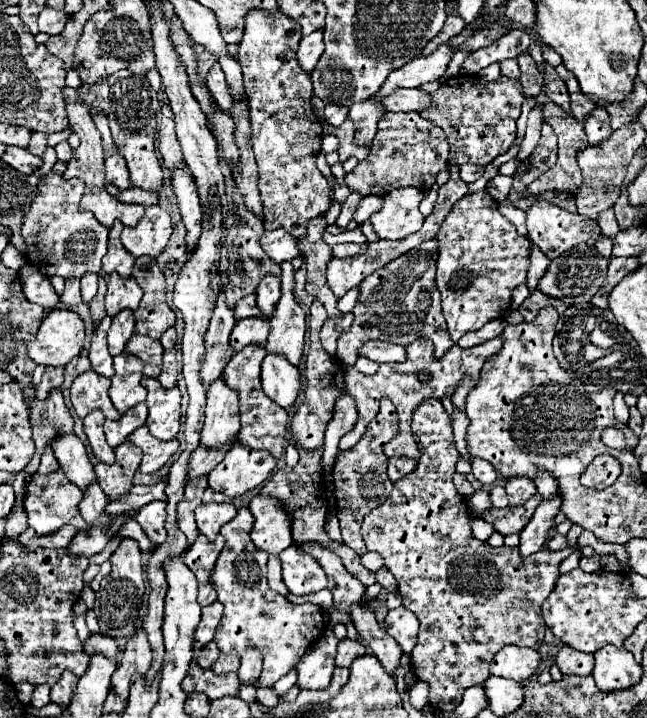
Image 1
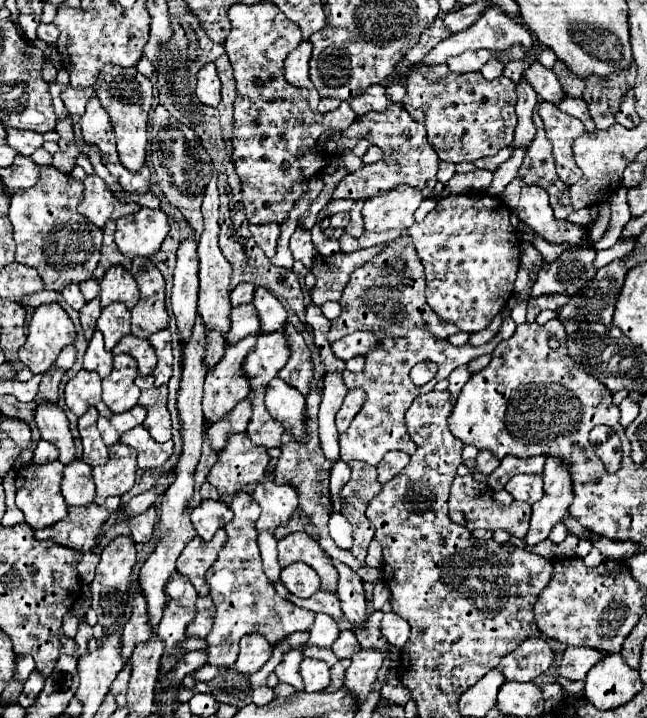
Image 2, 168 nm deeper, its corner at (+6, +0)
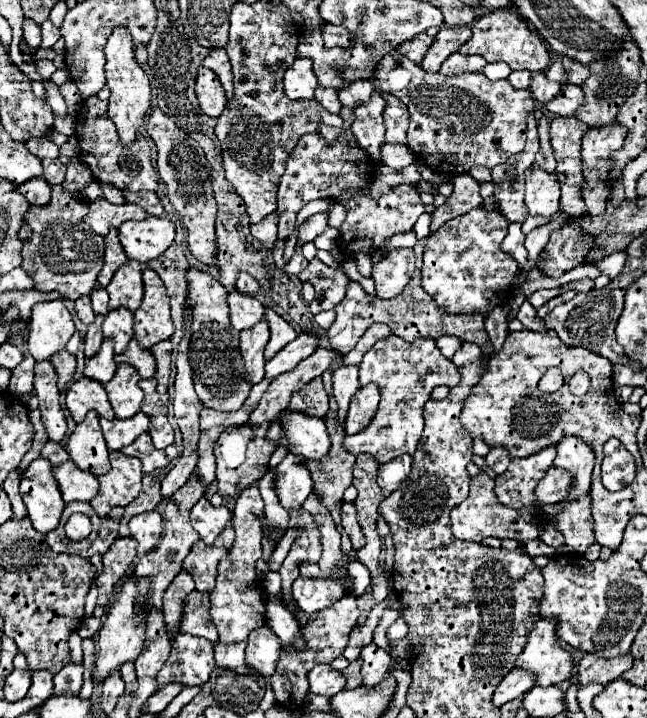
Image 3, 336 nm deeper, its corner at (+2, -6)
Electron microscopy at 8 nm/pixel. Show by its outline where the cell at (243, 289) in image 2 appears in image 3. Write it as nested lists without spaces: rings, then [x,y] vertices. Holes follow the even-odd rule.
[[[239,273],[239,277],[237,277],[237,291],[245,293],[245,295],[255,295],[257,289],[259,289],[259,283],[251,275]]]

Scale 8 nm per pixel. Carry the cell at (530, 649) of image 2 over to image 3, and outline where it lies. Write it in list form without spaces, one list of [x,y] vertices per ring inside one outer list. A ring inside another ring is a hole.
[[[537,617],[529,641],[517,659],[517,667],[533,671],[537,675],[537,685],[541,687],[559,685],[573,677],[575,661],[571,653],[559,645],[555,627],[555,619]]]

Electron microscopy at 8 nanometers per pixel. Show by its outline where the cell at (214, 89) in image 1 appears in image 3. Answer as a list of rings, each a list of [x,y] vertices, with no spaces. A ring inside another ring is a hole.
[[[201,67],[197,73],[195,95],[199,99],[201,111],[209,117],[219,117],[227,103],[227,97],[225,97],[223,85],[219,83],[219,77],[211,69],[205,69],[205,67]]]

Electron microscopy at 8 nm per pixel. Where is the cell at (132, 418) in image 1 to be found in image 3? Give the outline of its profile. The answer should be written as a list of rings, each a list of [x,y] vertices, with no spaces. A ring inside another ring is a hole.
[[[137,413],[131,419],[101,419],[101,429],[107,441],[107,447],[111,451],[117,451],[125,445],[131,445],[141,433],[145,433],[149,429],[149,417],[145,413]]]

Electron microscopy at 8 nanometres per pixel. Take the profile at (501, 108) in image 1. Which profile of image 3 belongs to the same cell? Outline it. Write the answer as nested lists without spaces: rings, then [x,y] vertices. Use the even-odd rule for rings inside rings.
[[[399,51],[383,55],[379,67],[375,67],[373,81],[379,91],[391,93],[407,105],[411,117],[407,129],[407,145],[417,155],[417,161],[427,165],[435,173],[455,177],[461,173],[469,173],[469,169],[475,165],[491,169],[499,163],[505,163],[511,155],[523,151],[525,147],[527,115],[531,115],[535,109],[535,101],[529,89],[513,89],[507,81],[489,81],[483,73],[463,73],[463,75],[427,73],[419,65],[403,57]]]

